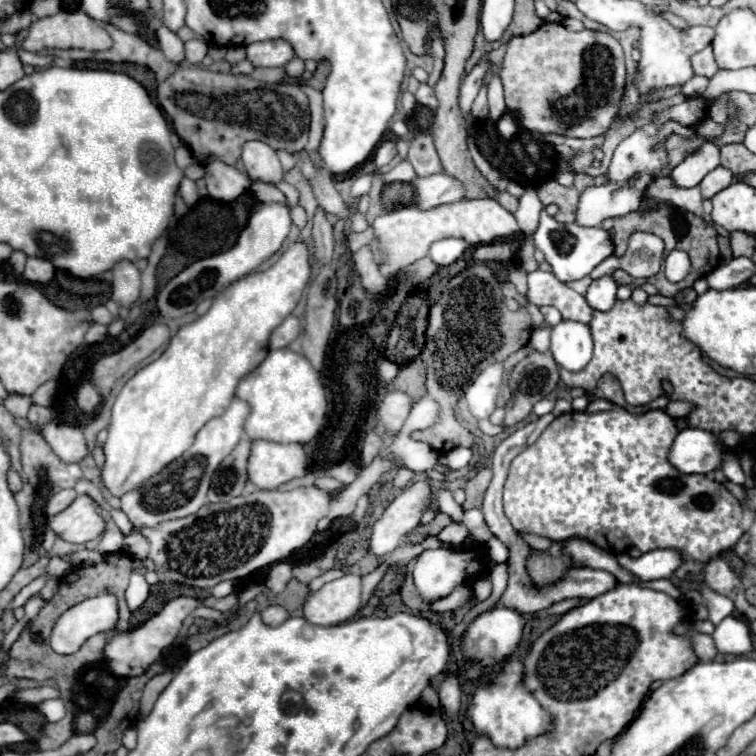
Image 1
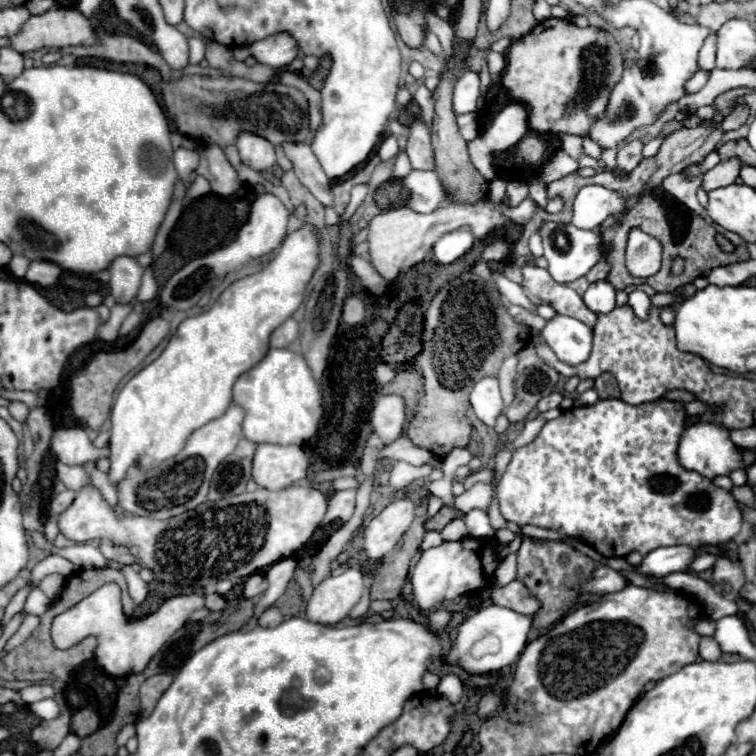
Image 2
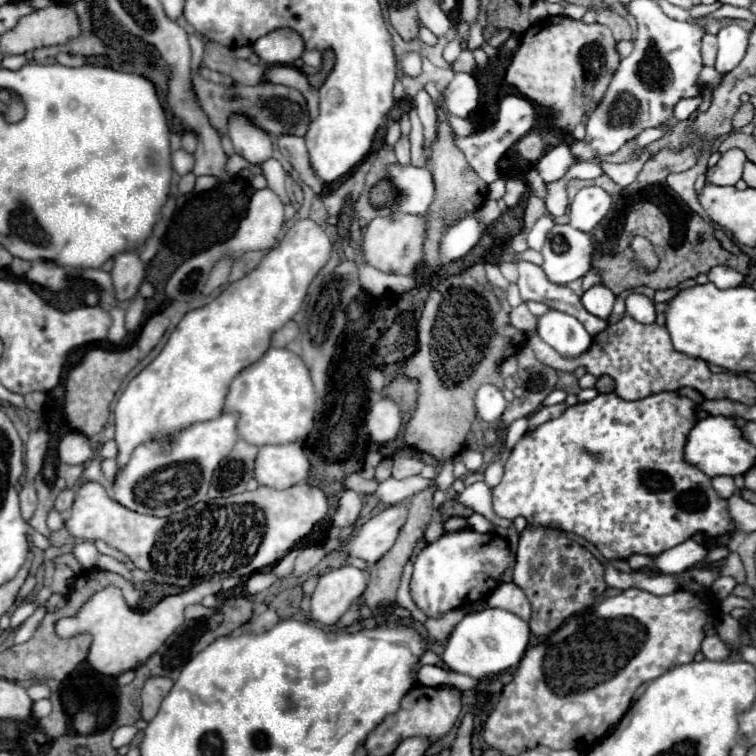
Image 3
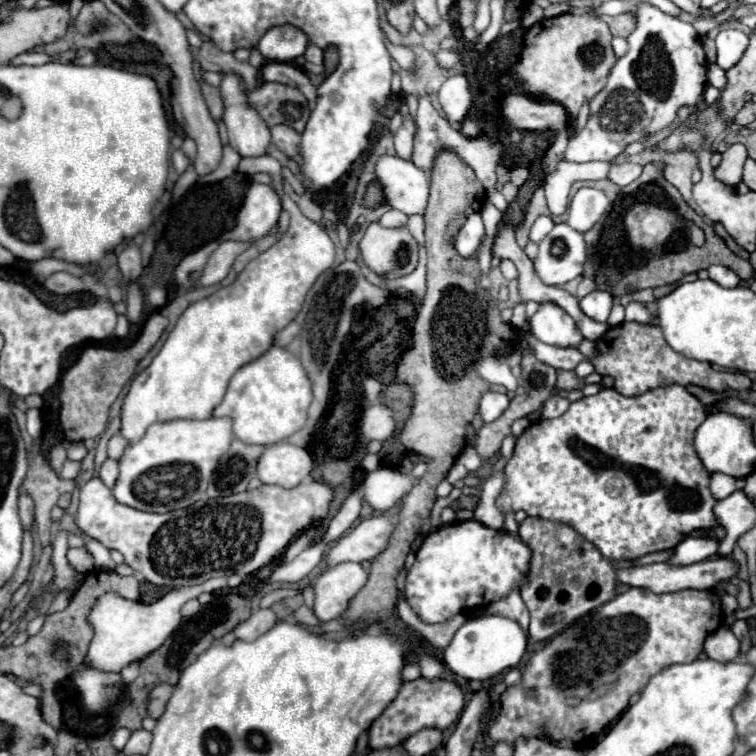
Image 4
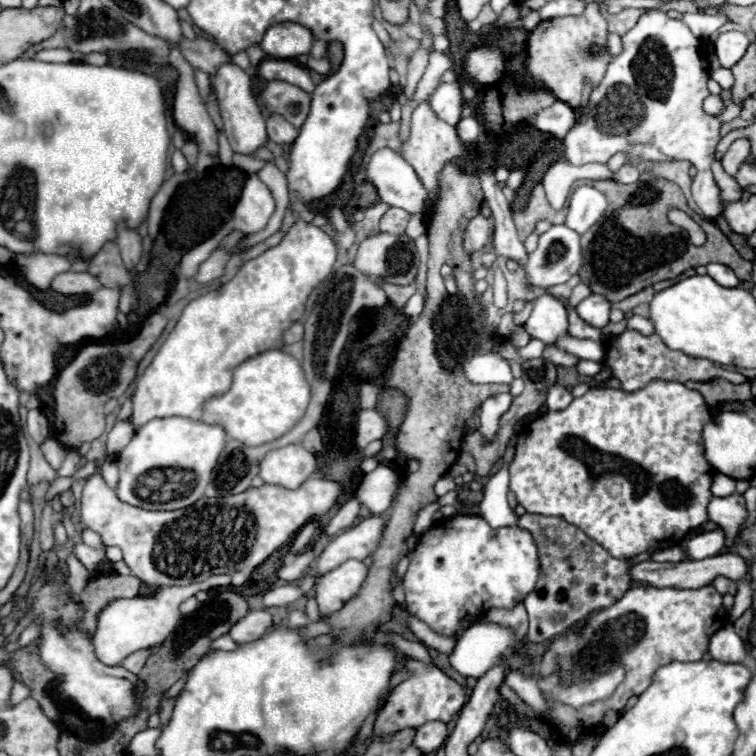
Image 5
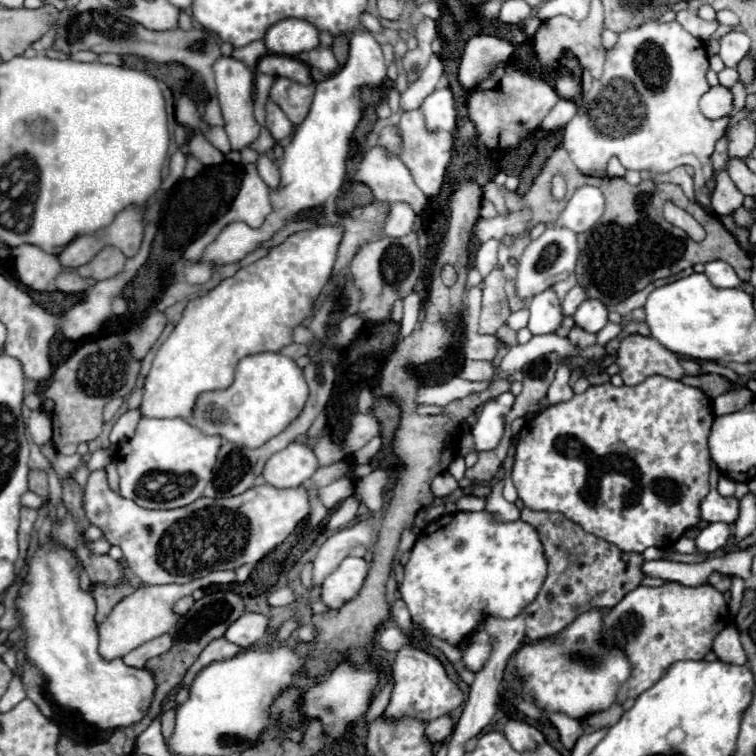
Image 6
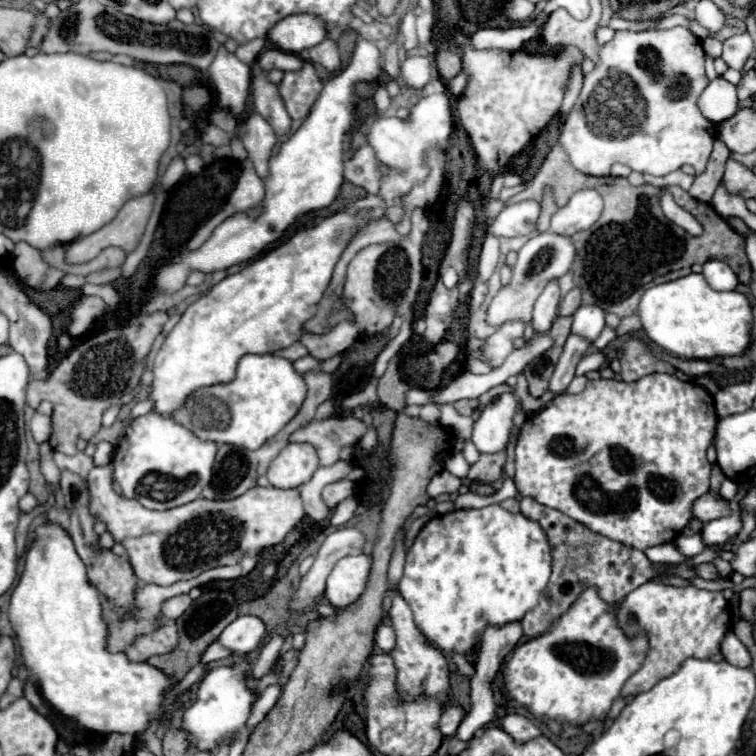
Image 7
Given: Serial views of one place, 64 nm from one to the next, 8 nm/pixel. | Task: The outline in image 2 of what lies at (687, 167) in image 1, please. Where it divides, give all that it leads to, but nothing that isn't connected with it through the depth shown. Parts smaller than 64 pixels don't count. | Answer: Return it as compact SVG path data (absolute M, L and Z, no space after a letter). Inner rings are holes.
M710 152L710 154L700 162L700 164L694 164L694 166L686 168L684 172L686 172L688 176L694 176L694 174L698 174L698 172L708 172L708 170L714 168L718 162L720 162L720 156L718 156L716 152Z

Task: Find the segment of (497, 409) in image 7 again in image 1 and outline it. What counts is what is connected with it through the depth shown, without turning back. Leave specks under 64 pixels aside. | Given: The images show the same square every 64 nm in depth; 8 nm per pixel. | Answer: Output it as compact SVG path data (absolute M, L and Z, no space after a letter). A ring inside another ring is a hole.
M502 364L488 366L466 390L464 398L468 402L470 412L480 418L490 418L490 414L498 408L498 392L500 392L500 378L502 378Z

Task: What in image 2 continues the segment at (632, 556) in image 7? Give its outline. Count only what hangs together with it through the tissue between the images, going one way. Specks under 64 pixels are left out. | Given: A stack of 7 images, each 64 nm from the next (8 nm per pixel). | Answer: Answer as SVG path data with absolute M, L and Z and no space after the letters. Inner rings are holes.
M524 538L518 550L516 578L522 580L528 592L540 602L540 608L532 618L532 626L538 630L546 630L558 620L562 620L562 616L566 616L578 604L578 584L582 584L582 580L586 580L586 576L590 576L594 568L596 562L590 556L578 552L568 542L546 540L544 544L538 544L534 538Z

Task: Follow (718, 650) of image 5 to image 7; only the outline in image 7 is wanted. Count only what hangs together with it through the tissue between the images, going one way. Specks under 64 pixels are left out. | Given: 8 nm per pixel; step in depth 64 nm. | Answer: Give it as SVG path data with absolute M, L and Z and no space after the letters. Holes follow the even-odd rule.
M728 632L724 642L722 642L722 656L734 664L734 666L740 666L740 668L748 668L752 664L752 656L750 656L750 650L736 638L734 632Z

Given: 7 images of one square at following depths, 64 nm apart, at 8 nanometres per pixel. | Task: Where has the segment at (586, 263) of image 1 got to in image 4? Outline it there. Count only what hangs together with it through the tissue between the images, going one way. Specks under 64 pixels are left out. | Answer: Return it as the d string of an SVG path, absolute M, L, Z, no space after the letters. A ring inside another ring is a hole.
M556 224L552 228L552 232L548 236L544 236L544 240L540 242L540 250L538 256L534 258L534 272L536 276L550 286L562 286L566 282L570 282L572 278L580 276L584 270L584 262L586 262L586 242L584 236L580 232L576 232L574 228L570 228L568 224Z

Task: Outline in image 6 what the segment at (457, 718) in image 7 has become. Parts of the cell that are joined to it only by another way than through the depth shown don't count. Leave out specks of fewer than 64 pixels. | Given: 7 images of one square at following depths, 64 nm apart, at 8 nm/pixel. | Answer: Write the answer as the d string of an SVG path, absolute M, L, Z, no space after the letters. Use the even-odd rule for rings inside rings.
M446 714L446 716L440 716L440 718L436 718L436 720L432 720L432 722L428 724L426 736L428 736L432 742L440 744L440 742L444 742L444 740L452 734L452 730L454 730L454 720L452 720L450 714Z

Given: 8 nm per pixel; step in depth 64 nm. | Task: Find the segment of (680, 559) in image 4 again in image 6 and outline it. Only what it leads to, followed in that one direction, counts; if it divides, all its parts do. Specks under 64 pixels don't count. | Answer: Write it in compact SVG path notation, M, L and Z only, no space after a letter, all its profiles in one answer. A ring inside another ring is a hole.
M712 522L696 536L698 552L714 552L718 548L724 548L730 536L732 536L732 526L730 524Z

